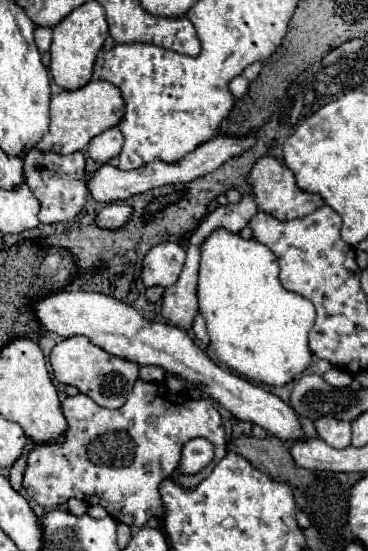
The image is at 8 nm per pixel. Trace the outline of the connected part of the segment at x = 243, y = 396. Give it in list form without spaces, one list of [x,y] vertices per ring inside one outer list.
[[[59,291],[55,295],[43,297],[33,305],[33,311],[45,331],[53,331],[61,337],[85,335],[95,345],[105,349],[111,355],[121,359],[135,361],[139,365],[157,365],[167,373],[187,379],[197,385],[203,393],[223,405],[233,413],[239,421],[249,421],[263,427],[273,437],[285,441],[301,441],[305,437],[299,417],[295,411],[283,403],[279,397],[269,393],[265,387],[259,387],[229,369],[215,365],[195,343],[193,339],[177,327],[167,323],[147,321],[143,319],[131,305],[103,293],[87,293],[87,291]]]

